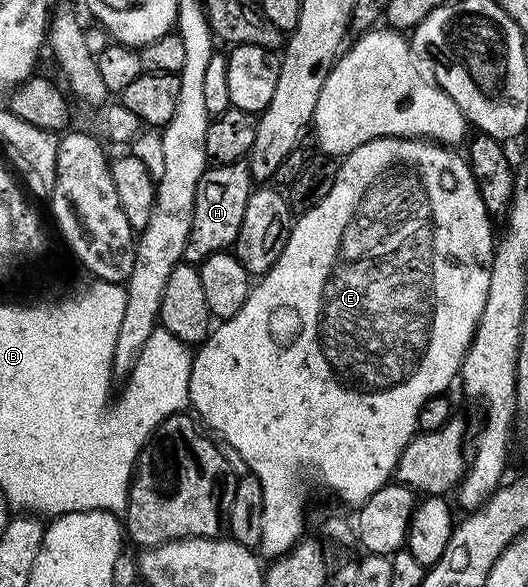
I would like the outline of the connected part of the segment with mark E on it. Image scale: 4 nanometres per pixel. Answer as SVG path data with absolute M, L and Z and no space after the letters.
M383 137L382 139L374 139L373 141L362 143L362 147L358 147L353 153L347 154L347 156L340 161L338 179L334 183L334 187L330 187L330 195L326 195L326 199L322 199L322 203L318 203L313 209L303 210L303 212L295 218L292 230L290 231L290 239L286 243L286 247L282 247L282 255L278 255L278 263L274 263L274 267L270 267L270 271L263 274L263 276L257 280L260 281L257 285L255 282L255 284L249 288L246 303L242 303L242 311L238 311L238 315L221 320L219 324L209 332L203 345L195 350L192 358L192 370L190 371L190 391L188 392L191 408L193 410L196 408L197 414L195 413L195 416L199 418L223 444L234 447L234 451L238 451L238 455L242 455L243 462L246 463L248 472L256 476L258 483L262 483L262 531L260 532L260 544L258 549L265 558L267 558L266 556L268 556L268 559L281 557L283 553L291 551L291 549L295 547L297 541L305 536L304 504L308 501L308 485L304 480L306 480L311 473L313 473L330 492L337 493L346 504L352 505L352 507L359 507L362 503L366 503L366 499L370 499L370 495L374 495L374 491L378 491L382 486L389 484L389 482L393 480L398 459L402 455L402 451L406 451L406 443L410 443L410 439L416 436L418 432L419 411L421 411L423 404L426 403L427 400L430 400L431 397L447 394L449 392L448 388L454 385L454 382L460 376L460 364L464 361L464 356L470 347L474 331L478 327L478 319L486 307L486 295L493 292L494 289L493 285L490 283L492 258L494 256L494 236L492 237L492 225L494 225L494 221L493 218L488 215L486 203L482 203L482 195L474 183L474 175L470 171L467 160L465 160L461 154L459 157L456 152L457 150L455 148L419 137Z

